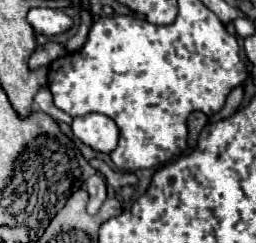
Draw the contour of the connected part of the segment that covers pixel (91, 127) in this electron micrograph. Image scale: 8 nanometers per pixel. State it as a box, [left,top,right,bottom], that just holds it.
[71,114,119,154]

